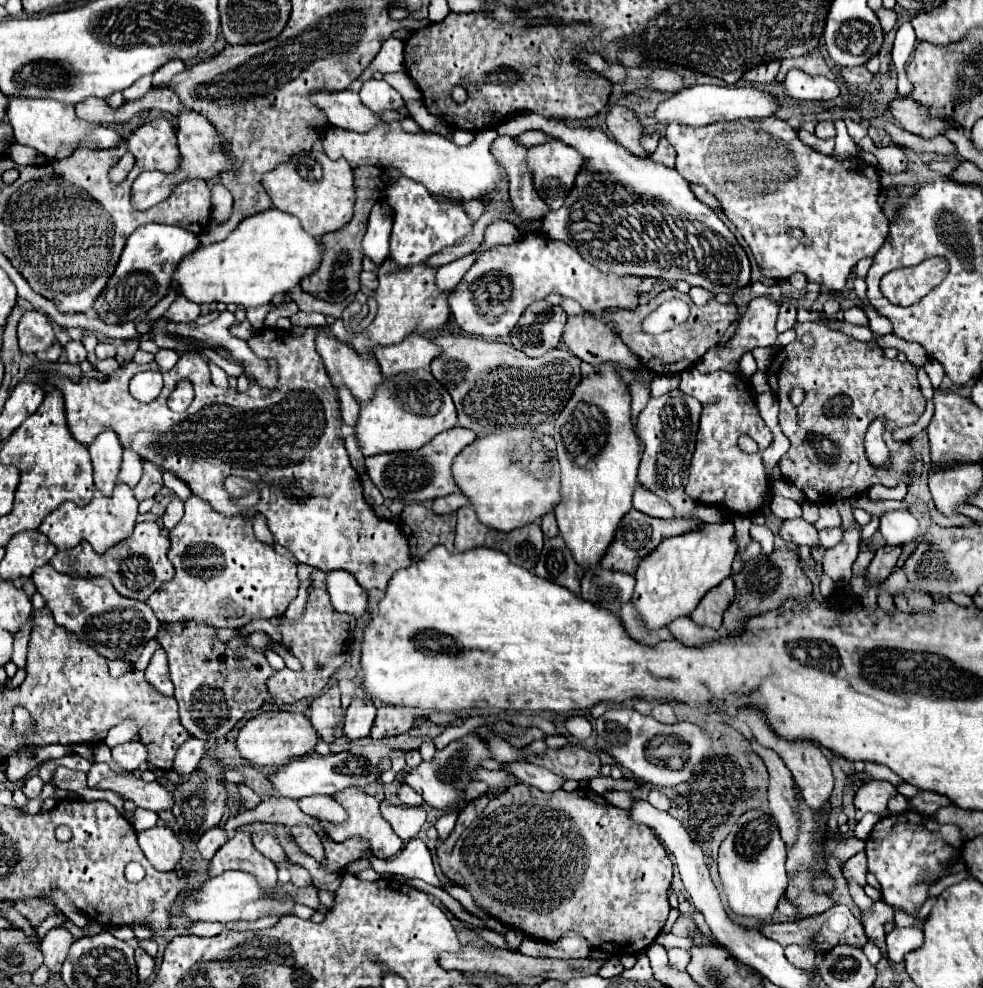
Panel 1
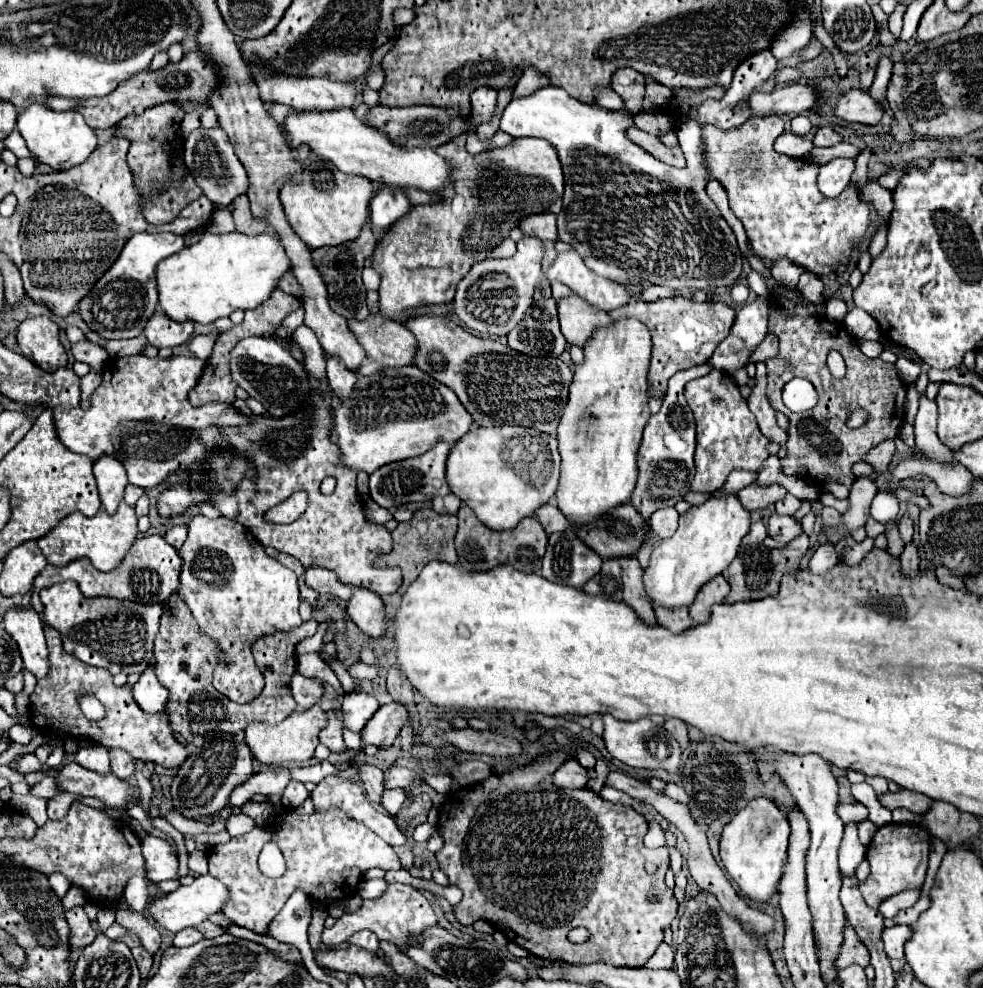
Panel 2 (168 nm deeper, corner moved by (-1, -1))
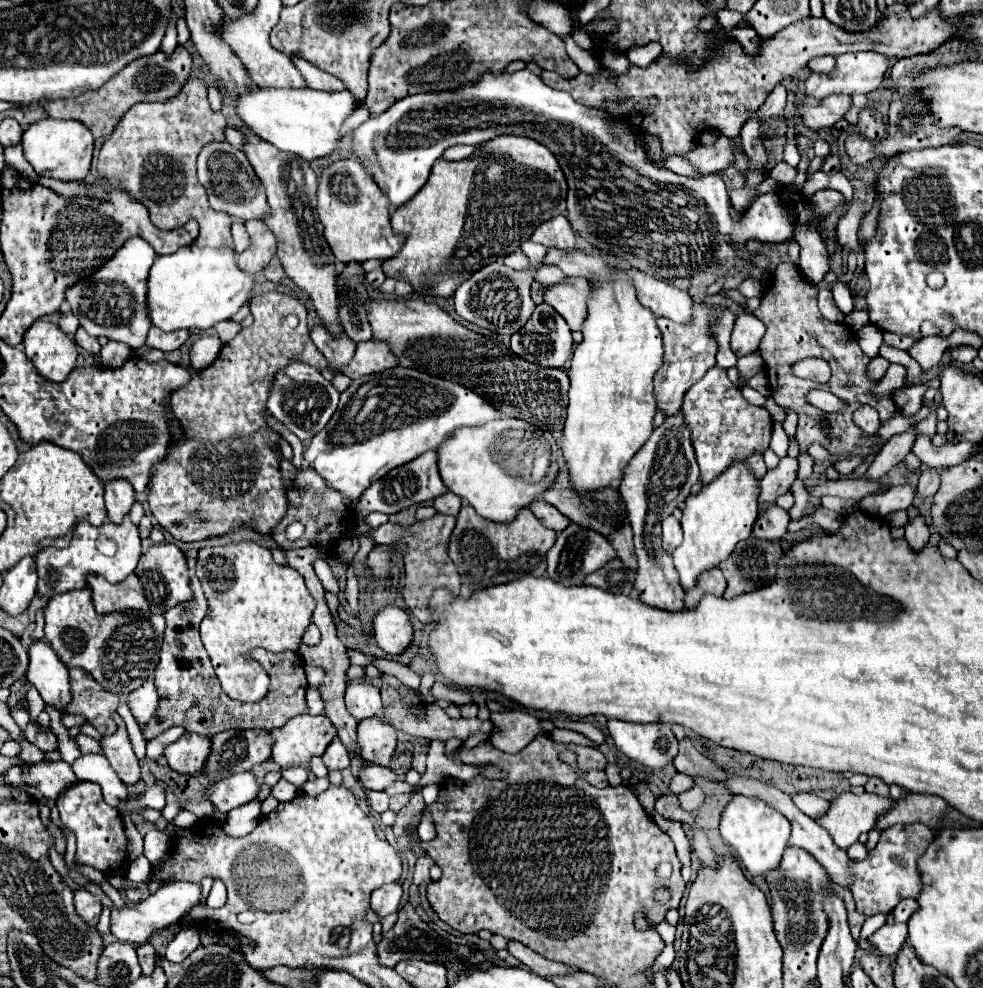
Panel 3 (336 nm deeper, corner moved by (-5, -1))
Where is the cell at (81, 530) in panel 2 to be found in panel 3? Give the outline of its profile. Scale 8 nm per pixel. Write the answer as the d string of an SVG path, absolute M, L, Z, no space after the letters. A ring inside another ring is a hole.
M129 514L121 524L105 522L101 526L91 526L89 522L79 522L73 530L71 544L67 548L45 548L35 556L39 584L37 592L51 598L55 592L67 592L85 586L87 574L101 574L109 582L125 580L137 566L141 556L141 538L137 526L131 522Z

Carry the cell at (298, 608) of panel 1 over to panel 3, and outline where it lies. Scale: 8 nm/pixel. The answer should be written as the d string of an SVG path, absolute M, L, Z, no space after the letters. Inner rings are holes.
M187 558L189 566L189 586L193 590L193 600L181 602L173 608L167 608L165 620L165 636L163 636L163 646L161 646L161 660L155 668L155 684L159 692L159 708L155 716L149 720L145 726L145 738L151 740L159 736L161 732L169 730L171 726L183 726L187 732L195 732L201 736L215 736L219 732L239 728L239 730L249 730L249 728L259 728L259 730L273 730L281 728L287 724L291 718L305 714L307 712L307 702L305 702L305 690L307 690L307 678L303 670L301 658L291 652L263 652L263 668L267 670L271 678L269 686L269 696L263 698L263 708L253 708L253 706L243 706L243 702L231 700L219 686L219 680L213 672L211 660L201 644L199 638L199 624L207 612L207 600L203 596L201 584L195 576L195 558Z

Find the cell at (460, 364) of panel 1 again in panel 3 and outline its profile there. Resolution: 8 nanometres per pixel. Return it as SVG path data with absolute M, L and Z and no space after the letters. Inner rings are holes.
M373 300L369 320L375 340L387 340L399 364L463 384L483 396L499 416L523 418L547 432L559 434L565 422L569 376L561 368L543 368L511 352L497 338L481 336L455 322L437 304L423 300Z

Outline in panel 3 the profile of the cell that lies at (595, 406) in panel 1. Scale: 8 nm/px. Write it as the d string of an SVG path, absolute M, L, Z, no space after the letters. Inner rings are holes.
M619 280L619 284L595 284L589 298L589 314L581 332L583 342L575 348L569 368L571 388L561 452L569 468L571 488L579 494L585 494L609 486L619 488L629 460L653 434L653 418L657 412L657 402L653 396L653 376L659 370L659 364L663 364L663 344L661 332L655 324L655 314L639 304L635 288L631 288L627 280Z

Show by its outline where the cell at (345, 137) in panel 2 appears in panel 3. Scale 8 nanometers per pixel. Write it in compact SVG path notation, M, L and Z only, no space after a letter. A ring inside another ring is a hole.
M255 88L249 94L241 96L237 114L257 136L271 142L283 152L293 152L303 160L315 160L331 156L341 144L343 138L339 130L347 116L355 110L355 98L351 92L321 92L303 88L299 92L291 90L261 90Z

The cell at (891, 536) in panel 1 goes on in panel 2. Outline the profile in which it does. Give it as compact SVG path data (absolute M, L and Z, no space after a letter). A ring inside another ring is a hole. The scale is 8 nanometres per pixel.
M879 490L871 504L871 516L881 524L889 524L899 514L899 500L891 490Z

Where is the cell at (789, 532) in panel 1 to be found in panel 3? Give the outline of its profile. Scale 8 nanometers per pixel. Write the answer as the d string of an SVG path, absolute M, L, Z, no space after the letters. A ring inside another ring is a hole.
M773 504L765 510L765 514L761 514L757 518L753 536L763 538L763 540L781 540L787 534L789 522L791 522L789 512Z

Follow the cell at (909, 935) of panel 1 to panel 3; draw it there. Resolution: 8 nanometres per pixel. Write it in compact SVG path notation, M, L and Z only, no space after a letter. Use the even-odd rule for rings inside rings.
M885 924L873 936L871 942L885 956L895 956L907 942L907 924Z

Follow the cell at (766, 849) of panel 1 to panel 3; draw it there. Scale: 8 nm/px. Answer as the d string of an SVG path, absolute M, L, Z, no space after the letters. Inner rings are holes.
M735 796L731 804L723 810L721 816L721 838L725 844L733 850L733 856L747 868L751 876L765 876L767 872L775 870L781 862L783 850L787 848L791 836L791 826L789 820L763 804L759 798L749 798L749 796Z

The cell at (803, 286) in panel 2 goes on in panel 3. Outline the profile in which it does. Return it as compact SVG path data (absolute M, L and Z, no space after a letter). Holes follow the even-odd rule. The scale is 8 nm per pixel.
M819 288L819 296L817 296L817 304L819 304L819 310L821 314L831 320L831 322L843 322L843 312L839 312L839 308L835 308L835 302L833 302L833 296L831 296L831 290L829 288Z

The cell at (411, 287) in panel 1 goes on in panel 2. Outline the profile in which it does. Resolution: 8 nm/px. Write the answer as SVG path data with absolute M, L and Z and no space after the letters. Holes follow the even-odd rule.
M455 138L439 146L435 152L439 152L439 156L447 156L447 160L451 160L451 164L459 168L459 180L455 180L455 184L447 184L447 188L439 188L437 192L439 202L413 206L411 212L403 220L397 220L391 228L387 228L387 232L379 240L373 252L373 268L381 276L379 304L381 304L381 314L385 318L393 318L397 312L413 308L413 306L453 302L455 286L471 270L471 266L485 260L491 248L495 248L499 240L509 238L511 228L515 228L515 216L523 218L529 214L543 214L543 212L559 214L561 212L563 170L561 170L555 148L545 140L515 138L505 148L493 148L489 152L473 156L465 150L465 142L461 138ZM505 216L511 218L507 220L507 224L503 224Z

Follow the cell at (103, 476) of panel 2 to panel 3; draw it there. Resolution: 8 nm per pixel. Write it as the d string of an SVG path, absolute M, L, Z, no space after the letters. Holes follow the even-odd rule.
M107 480L105 484L105 506L107 506L107 516L111 522L119 524L123 516L131 510L135 502L135 490L127 480Z

